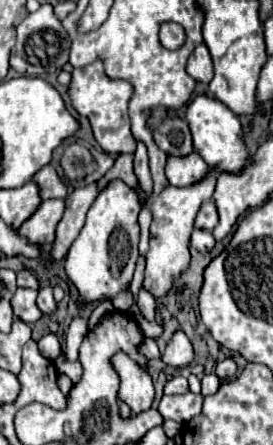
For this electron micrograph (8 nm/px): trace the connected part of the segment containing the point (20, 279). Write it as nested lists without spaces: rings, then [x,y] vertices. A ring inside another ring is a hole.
[[[27,269],[17,271],[17,285],[19,285],[19,287],[31,287],[31,289],[39,289],[37,279],[35,279],[35,277],[33,277],[33,273],[31,273],[31,271],[27,271]]]

